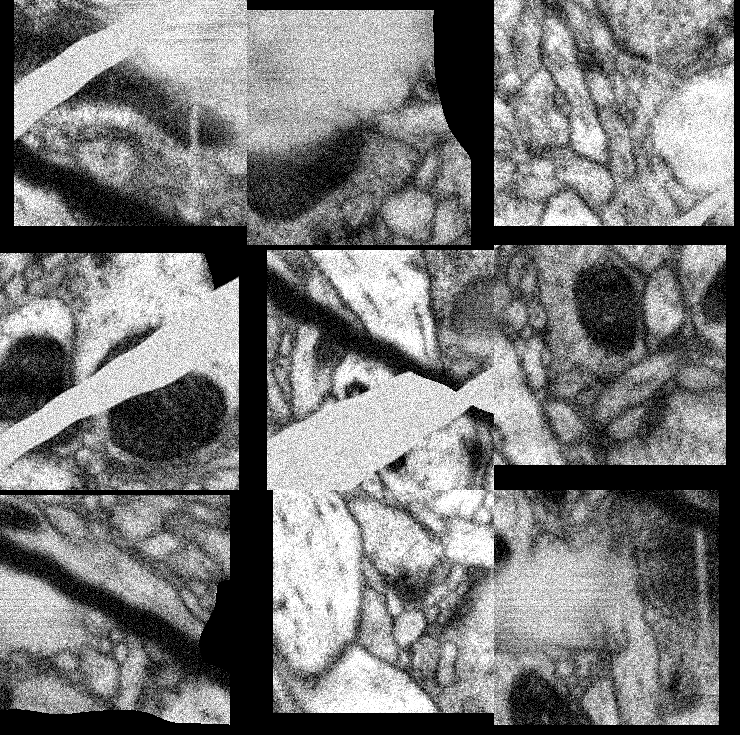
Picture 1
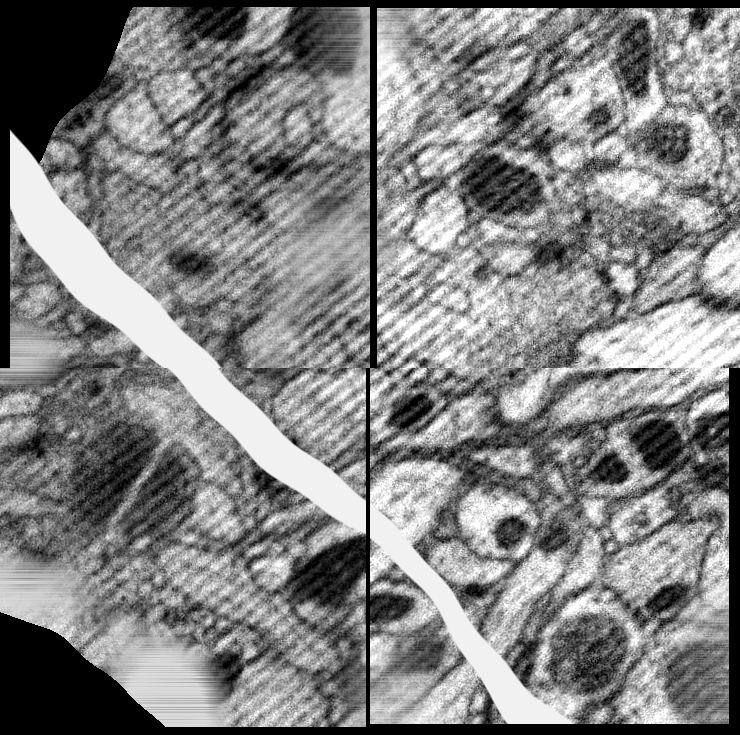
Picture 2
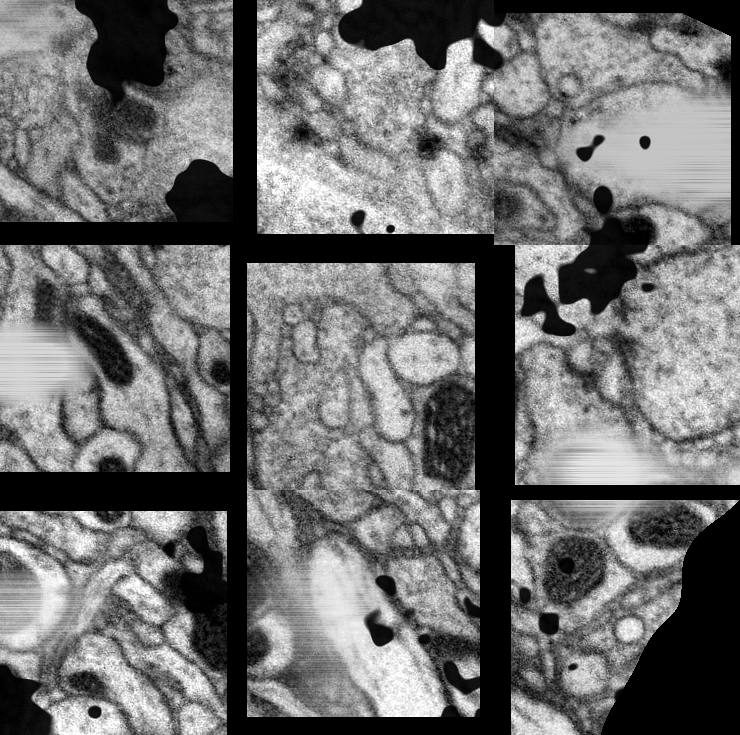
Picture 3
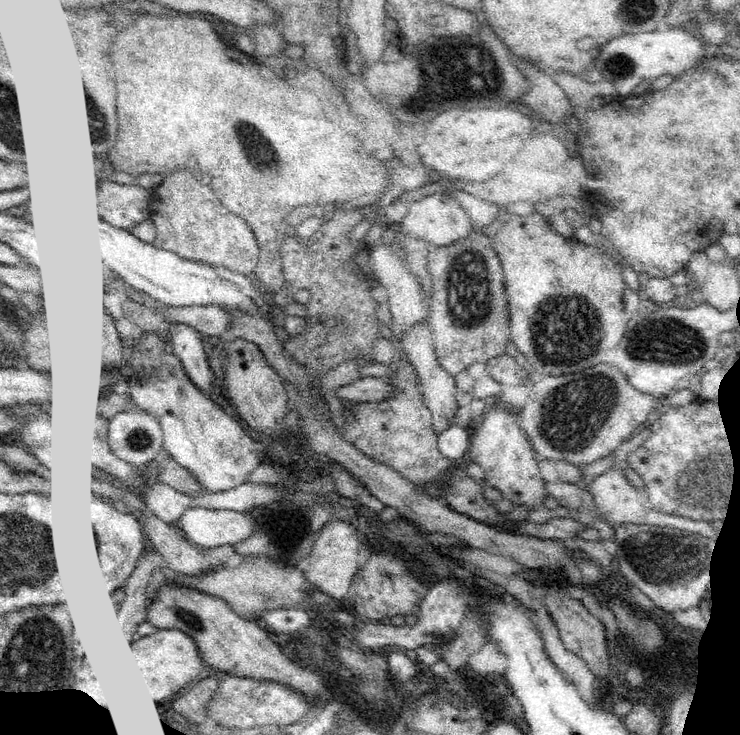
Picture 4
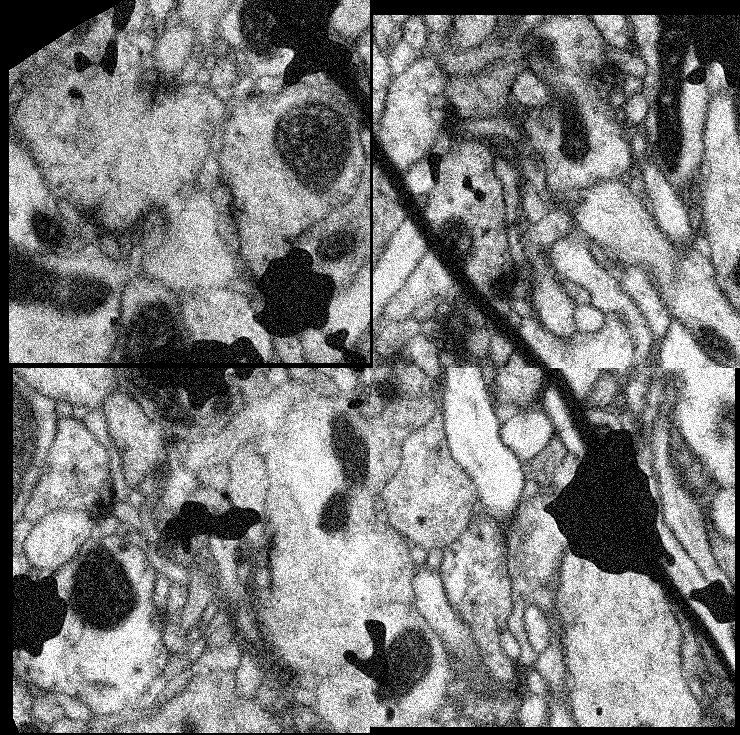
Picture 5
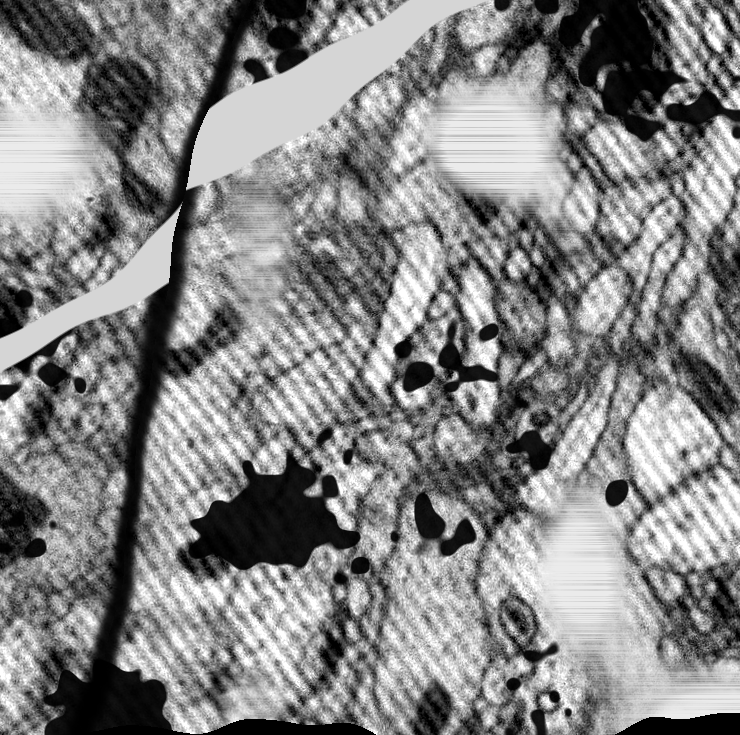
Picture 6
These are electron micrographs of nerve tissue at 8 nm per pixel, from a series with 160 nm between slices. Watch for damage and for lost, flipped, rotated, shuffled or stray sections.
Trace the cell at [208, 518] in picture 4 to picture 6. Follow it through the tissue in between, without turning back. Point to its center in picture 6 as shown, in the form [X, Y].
[582, 207]

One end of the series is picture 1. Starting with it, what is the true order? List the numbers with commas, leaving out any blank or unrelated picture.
1, 2, 3, 4, 5, 6

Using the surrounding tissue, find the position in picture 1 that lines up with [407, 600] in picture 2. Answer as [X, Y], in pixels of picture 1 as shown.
[642, 256]

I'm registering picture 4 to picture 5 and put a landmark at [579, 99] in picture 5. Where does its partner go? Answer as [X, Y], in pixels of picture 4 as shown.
[435, 618]

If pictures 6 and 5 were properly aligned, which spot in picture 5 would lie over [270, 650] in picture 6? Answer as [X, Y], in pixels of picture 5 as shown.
[475, 721]

